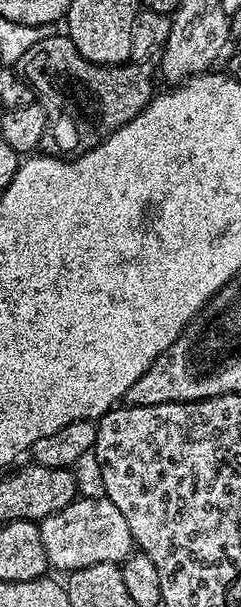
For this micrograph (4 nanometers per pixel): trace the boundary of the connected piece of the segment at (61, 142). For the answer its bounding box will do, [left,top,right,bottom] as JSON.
[18,34,157,158]

